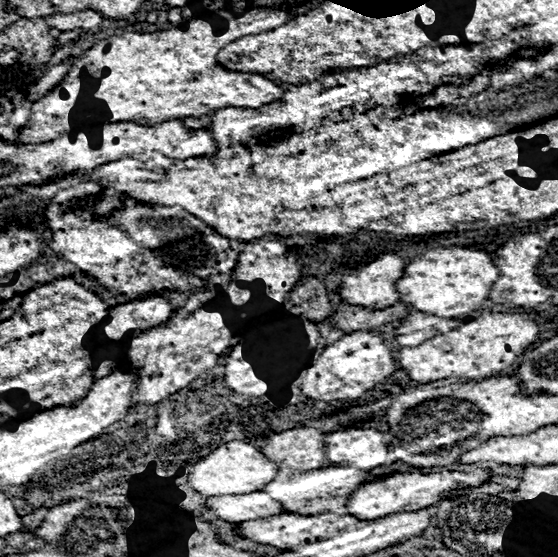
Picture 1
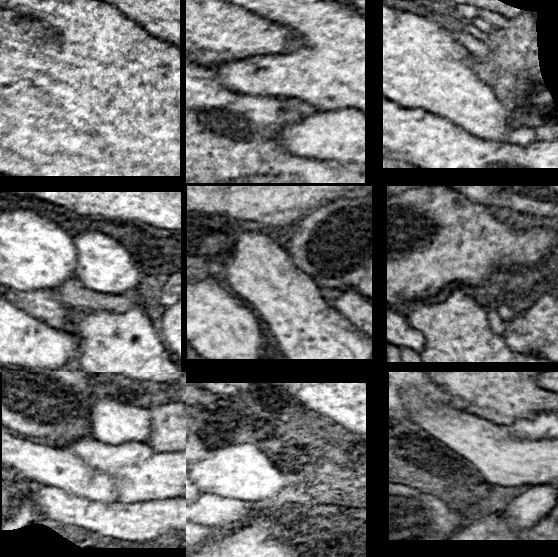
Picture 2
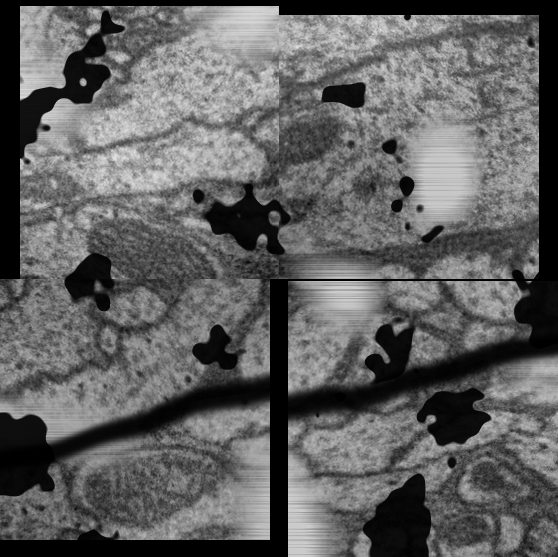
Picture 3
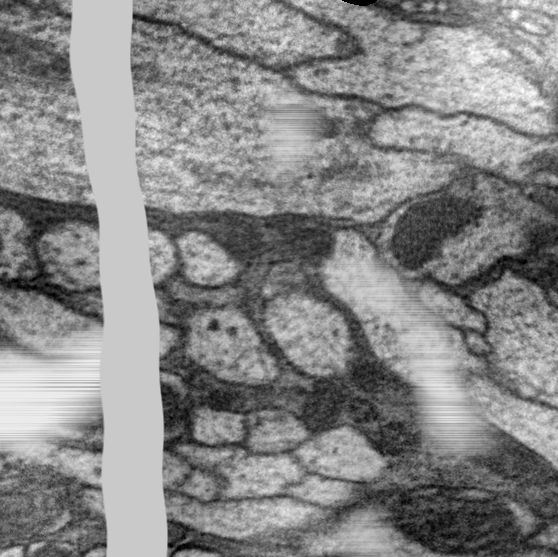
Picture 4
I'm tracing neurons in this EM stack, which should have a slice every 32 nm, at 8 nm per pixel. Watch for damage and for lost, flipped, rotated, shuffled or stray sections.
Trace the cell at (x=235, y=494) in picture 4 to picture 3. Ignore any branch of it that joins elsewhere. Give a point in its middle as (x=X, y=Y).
(x=366, y=444)

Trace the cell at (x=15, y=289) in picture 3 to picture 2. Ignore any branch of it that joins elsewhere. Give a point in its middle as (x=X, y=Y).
(x=498, y=326)

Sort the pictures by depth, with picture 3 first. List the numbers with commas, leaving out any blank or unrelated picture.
3, 2, 4, 1

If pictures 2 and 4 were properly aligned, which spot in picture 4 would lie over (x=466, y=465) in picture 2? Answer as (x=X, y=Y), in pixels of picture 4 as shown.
(x=537, y=461)

